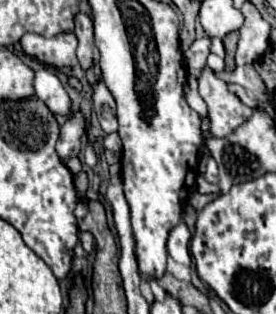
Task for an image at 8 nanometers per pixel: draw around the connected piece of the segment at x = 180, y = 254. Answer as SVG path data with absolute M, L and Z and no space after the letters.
M181 221L171 233L169 233L169 241L167 241L167 251L169 255L183 265L191 265L191 253L189 253L189 239L191 233L187 229L187 225Z

